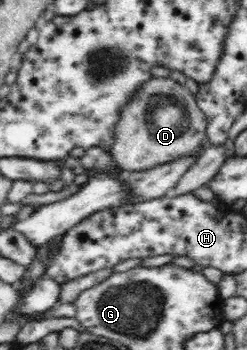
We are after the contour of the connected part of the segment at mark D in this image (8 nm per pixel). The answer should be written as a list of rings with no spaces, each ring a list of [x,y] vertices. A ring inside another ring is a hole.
[[[150,75],[150,79],[130,98],[131,101],[121,110],[111,136],[114,145],[109,153],[121,170],[146,171],[178,157],[192,153],[201,155],[205,151],[208,142],[206,117],[186,86],[174,82],[172,78]]]

